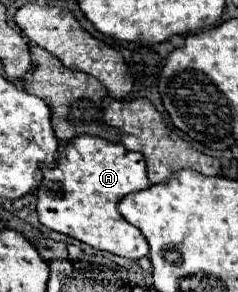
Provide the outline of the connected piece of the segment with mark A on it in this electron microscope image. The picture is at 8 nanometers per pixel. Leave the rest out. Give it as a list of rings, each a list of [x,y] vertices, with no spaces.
[[[75,136],[67,142],[59,142],[57,152],[59,158],[53,168],[41,164],[43,182],[37,188],[39,222],[95,250],[105,250],[129,260],[147,256],[149,246],[143,234],[117,214],[117,202],[123,196],[145,190],[151,184],[143,154],[129,152],[121,144],[107,142],[99,136]]]

